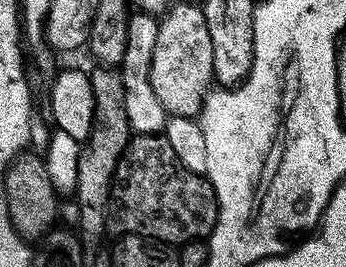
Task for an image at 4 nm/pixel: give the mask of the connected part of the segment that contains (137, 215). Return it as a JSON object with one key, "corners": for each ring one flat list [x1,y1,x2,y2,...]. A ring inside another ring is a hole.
{"corners":[[134,133,114,168,108,229,117,236,138,234,155,242,182,244,208,239,216,223,217,194,209,179,188,170,160,133]]}

